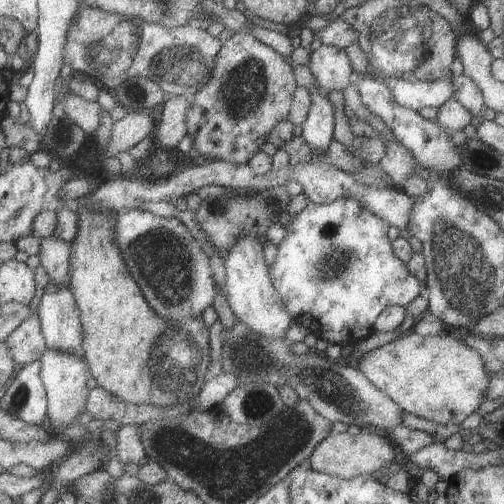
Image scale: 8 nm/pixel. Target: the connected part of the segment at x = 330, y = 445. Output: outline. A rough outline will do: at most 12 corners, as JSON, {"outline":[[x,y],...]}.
{"outline":[[331,432],[309,458],[316,472],[350,480],[396,458],[386,433]]}

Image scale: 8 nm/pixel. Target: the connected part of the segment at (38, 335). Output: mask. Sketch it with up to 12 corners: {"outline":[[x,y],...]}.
{"outline":[[30,316],[7,340],[18,365],[50,349],[42,316]]}

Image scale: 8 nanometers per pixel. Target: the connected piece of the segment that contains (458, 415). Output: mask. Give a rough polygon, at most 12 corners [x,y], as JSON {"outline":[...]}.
{"outline":[[412,329],[353,364],[404,412],[460,425],[488,374],[462,339]]}

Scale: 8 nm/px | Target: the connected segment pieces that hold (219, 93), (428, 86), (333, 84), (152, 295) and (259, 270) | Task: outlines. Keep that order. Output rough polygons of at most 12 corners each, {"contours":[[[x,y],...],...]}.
{"contours":[[[233,32],[186,112],[207,161],[248,164],[288,118],[291,64]],[[385,77],[392,100],[422,110],[454,99],[454,78]],[[323,44],[307,65],[328,93],[354,82],[343,48]],[[118,213],[117,240],[160,318],[200,318],[217,284],[182,221]],[[244,234],[224,258],[236,318],[287,340],[294,320],[272,284],[263,241]]]}

